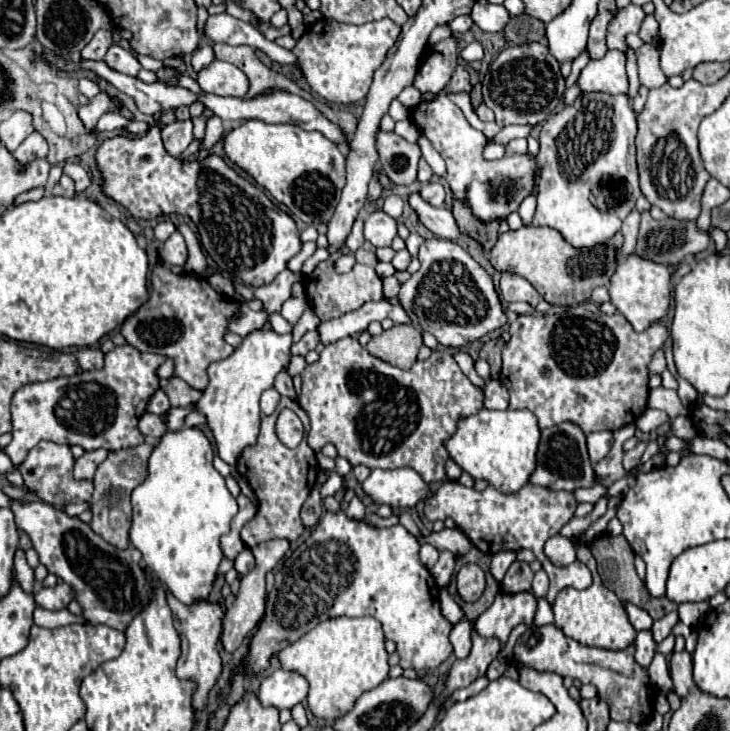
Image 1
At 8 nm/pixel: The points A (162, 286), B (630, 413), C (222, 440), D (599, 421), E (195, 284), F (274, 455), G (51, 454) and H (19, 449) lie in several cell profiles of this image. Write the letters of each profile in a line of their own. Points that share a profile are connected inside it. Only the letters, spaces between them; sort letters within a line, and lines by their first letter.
A E
B D
C
F
G
H

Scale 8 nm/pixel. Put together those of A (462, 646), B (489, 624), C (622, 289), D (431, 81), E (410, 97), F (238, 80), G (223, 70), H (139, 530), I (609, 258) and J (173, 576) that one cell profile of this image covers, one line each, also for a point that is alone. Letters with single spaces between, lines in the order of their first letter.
A
B
C
D
E
F G
H J
I

